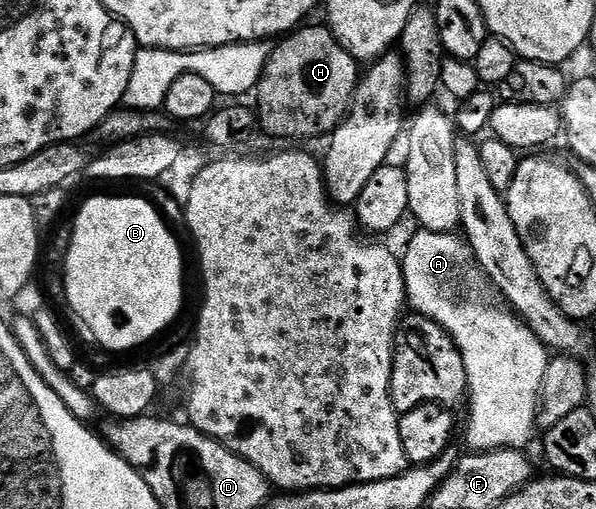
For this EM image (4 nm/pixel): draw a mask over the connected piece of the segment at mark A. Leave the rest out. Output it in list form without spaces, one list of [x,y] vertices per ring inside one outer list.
[[[422,228],[416,231],[407,242],[407,251],[401,254],[407,300],[414,313],[424,314],[441,324],[441,328],[445,328],[445,332],[457,344],[461,360],[465,360],[469,406],[471,402],[471,411],[467,414],[466,449],[471,452],[523,450],[531,433],[536,433],[537,430],[539,393],[545,380],[549,351],[522,318],[497,300],[497,291],[491,285],[486,272],[479,266],[466,238],[455,232],[442,234]]]

